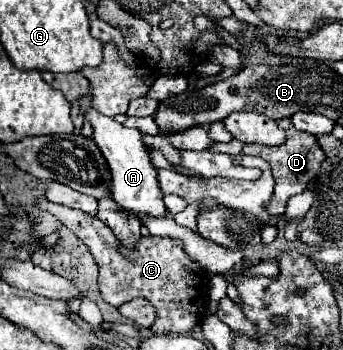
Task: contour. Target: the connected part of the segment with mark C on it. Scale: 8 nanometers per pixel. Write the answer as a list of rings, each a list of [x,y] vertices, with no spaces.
[[[43,196],[35,200],[35,206],[41,210],[51,212],[63,226],[67,226],[71,232],[75,232],[89,252],[93,254],[97,266],[99,266],[99,290],[105,302],[113,306],[121,306],[137,296],[147,298],[155,310],[157,310],[157,320],[151,326],[155,334],[159,332],[189,332],[201,320],[205,318],[207,310],[207,288],[209,288],[209,276],[199,268],[187,254],[181,250],[181,244],[171,238],[155,238],[155,236],[145,236],[139,240],[135,252],[129,258],[119,256],[117,252],[117,240],[115,234],[99,220],[87,216],[87,212],[79,212],[77,208],[67,208],[55,202],[47,202]]]

